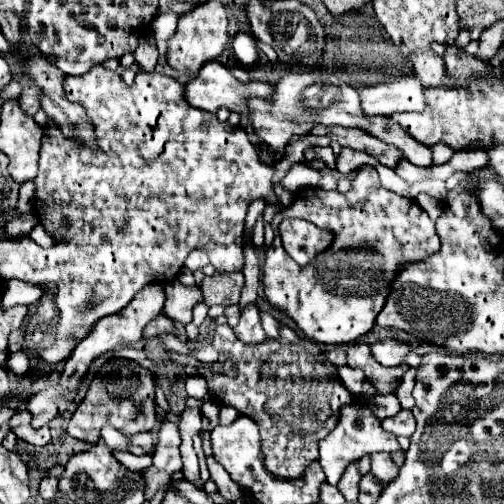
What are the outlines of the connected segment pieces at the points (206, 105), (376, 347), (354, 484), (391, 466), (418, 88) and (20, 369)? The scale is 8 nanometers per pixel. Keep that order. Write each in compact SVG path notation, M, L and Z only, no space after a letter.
M220 62L206 64L200 70L200 74L192 82L186 84L186 100L190 104L194 104L196 108L208 110L208 112L218 112L220 106L226 106L232 112L240 112L240 114L244 112L246 114L248 112L246 104L248 104L250 98L258 96L258 98L266 98L268 100L272 96L272 92L274 92L274 86L268 84L268 82L240 82L240 80L236 80Z
M380 340L380 342L374 342L370 346L372 350L372 356L382 364L382 366L400 366L402 360L406 358L406 354L410 352L410 346L404 344L404 342L398 342L398 340Z
M352 464L346 468L342 480L338 482L338 490L342 492L344 500L354 502L358 498L358 482L360 482L360 474L358 474L358 464Z
M372 454L372 456L370 456L370 462L372 462L370 474L378 480L380 486L390 484L392 480L396 480L400 468L396 466L396 462L392 460L390 454Z
M414 76L388 78L386 82L380 82L376 86L360 88L358 94L364 116L382 116L426 108L424 86Z
M12 352L8 362L6 362L6 368L18 376L24 376L30 372L30 356L26 352Z

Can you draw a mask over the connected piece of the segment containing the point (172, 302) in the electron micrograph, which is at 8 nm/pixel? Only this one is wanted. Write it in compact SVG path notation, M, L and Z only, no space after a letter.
M172 280L164 286L164 290L166 290L166 304L162 312L174 322L180 322L180 324L192 322L194 306L204 300L200 286L190 288L178 280Z

